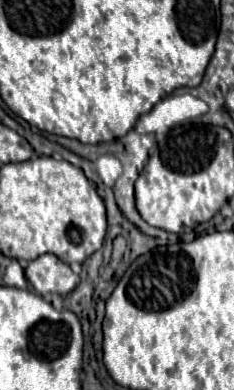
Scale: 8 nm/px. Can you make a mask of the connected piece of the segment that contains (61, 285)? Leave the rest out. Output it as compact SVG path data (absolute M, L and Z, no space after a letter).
M47 253L47 255L41 255L33 261L29 261L25 267L25 273L27 273L31 287L39 295L49 295L49 293L67 295L79 283L79 275L75 275L69 269L69 265L65 265L53 253Z

